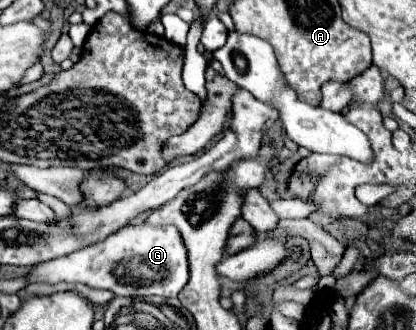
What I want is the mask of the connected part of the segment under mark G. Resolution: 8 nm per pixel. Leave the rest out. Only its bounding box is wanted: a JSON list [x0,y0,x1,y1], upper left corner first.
[23,224,189,298]

